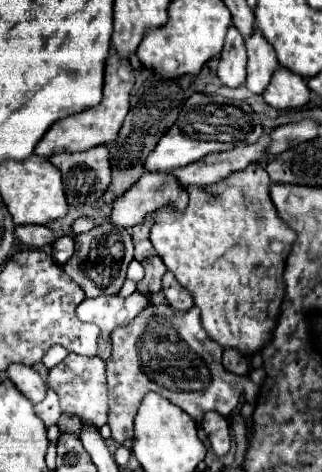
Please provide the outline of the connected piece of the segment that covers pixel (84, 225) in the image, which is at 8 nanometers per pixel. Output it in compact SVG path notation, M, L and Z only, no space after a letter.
M80 216L78 220L74 220L74 224L72 224L72 236L76 236L76 234L80 234L80 232L88 232L90 228L94 226L94 220L92 218L86 218L86 216Z

